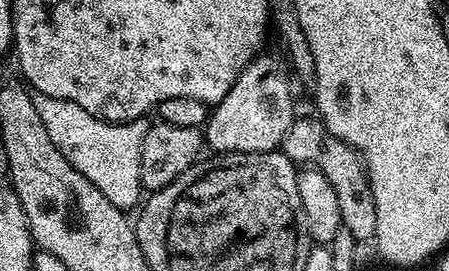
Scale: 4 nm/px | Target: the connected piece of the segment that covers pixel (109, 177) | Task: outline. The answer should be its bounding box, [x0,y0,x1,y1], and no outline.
[41,100,149,211]

